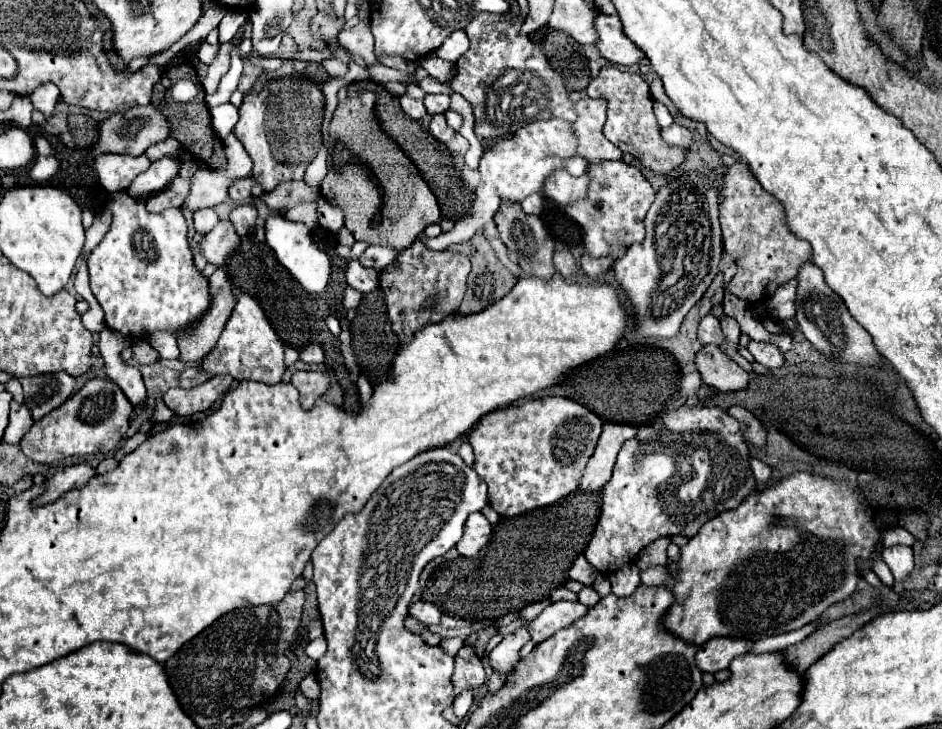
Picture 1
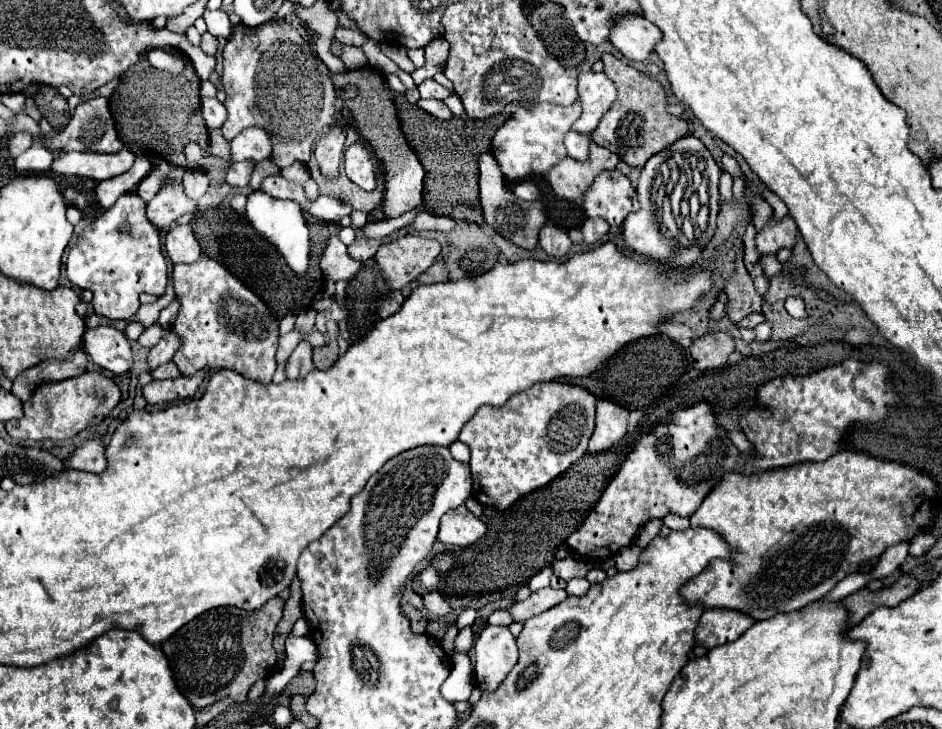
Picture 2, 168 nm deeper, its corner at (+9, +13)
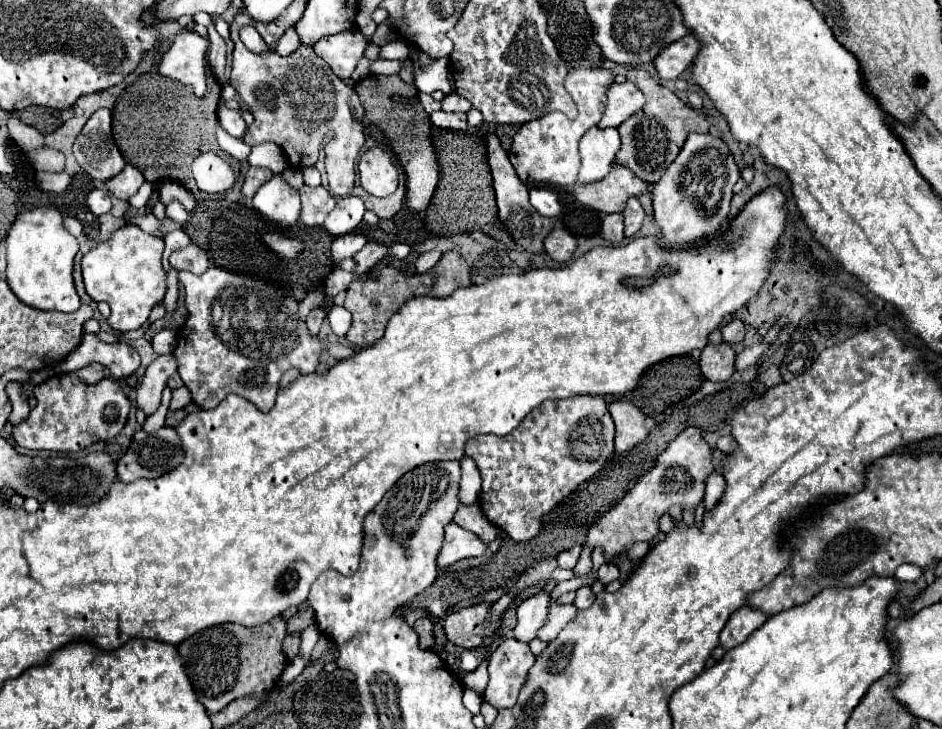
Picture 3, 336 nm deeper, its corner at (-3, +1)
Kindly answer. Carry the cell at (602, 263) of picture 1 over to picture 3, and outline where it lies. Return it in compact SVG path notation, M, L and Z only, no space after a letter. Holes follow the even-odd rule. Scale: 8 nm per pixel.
M607 215L603 219L603 227L601 227L601 233L603 237L609 241L609 243L621 243L623 241L623 221L621 221L621 215Z

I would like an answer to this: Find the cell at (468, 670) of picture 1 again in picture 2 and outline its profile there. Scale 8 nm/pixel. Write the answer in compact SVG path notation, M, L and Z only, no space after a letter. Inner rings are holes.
M463 627L463 629L459 631L457 639L455 639L455 649L461 651L461 653L469 653L469 649L471 649L471 645L473 645L473 639L475 639L473 629L471 629L471 627Z

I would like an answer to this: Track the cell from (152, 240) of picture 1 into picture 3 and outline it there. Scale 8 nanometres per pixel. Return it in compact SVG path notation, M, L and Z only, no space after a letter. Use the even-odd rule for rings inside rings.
M125 223L107 241L93 247L81 259L83 283L93 301L105 301L111 307L107 323L115 331L131 331L145 325L151 309L165 297L165 269L161 265L163 239L141 231L135 223Z

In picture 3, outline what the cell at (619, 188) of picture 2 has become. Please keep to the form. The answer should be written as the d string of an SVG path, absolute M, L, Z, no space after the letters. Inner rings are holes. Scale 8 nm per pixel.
M629 197L621 215L625 219L625 237L629 239L629 237L633 237L641 229L641 223L645 219L645 209L641 207L637 197Z

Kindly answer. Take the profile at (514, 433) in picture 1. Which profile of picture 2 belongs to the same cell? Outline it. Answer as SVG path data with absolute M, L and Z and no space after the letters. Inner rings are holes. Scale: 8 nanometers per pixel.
M535 383L531 389L513 395L503 407L481 407L473 419L469 419L461 433L459 441L471 449L471 477L473 477L473 497L481 505L495 507L499 511L509 509L519 497L531 493L563 471L567 471L577 459L587 453L589 437L595 429L595 403L597 399L583 387L569 383Z

